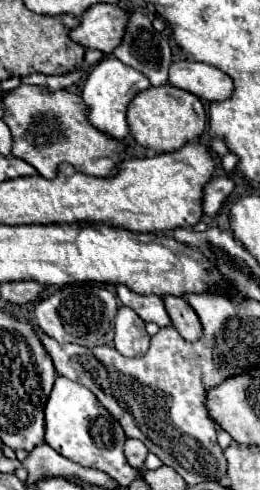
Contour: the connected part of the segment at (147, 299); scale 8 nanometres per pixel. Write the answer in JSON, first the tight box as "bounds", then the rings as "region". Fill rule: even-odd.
{"bounds":[117,284,171,328],"region":[[[123,284],[117,286],[117,294],[119,294],[119,300],[125,306],[133,308],[141,316],[143,322],[155,322],[161,328],[171,326],[171,318],[165,310],[161,296],[157,296],[157,294],[137,294]]]}

